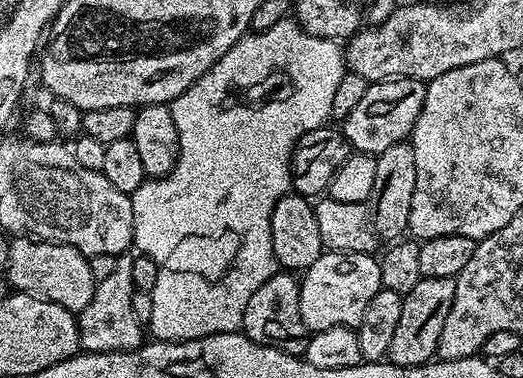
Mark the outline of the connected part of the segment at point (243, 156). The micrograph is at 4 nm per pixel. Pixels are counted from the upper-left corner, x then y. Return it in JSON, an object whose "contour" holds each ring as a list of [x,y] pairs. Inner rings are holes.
{"contour":[[[293,20],[272,24],[265,32],[247,33],[243,41],[237,42],[200,80],[196,80],[180,96],[169,103],[172,120],[176,120],[178,133],[178,159],[168,176],[151,178],[140,184],[136,192],[130,195],[132,204],[132,224],[134,225],[134,246],[143,254],[147,254],[158,265],[156,284],[148,293],[152,296],[152,320],[148,327],[151,339],[160,342],[187,342],[193,338],[207,338],[213,334],[233,334],[241,331],[244,320],[244,308],[248,300],[252,300],[252,292],[264,284],[276,273],[276,263],[272,252],[272,228],[270,217],[272,208],[286,194],[291,193],[290,157],[294,155],[294,145],[308,132],[327,125],[331,121],[332,99],[336,96],[336,88],[340,80],[348,72],[344,50],[338,42],[324,40],[320,36],[305,34],[302,27]]]}

